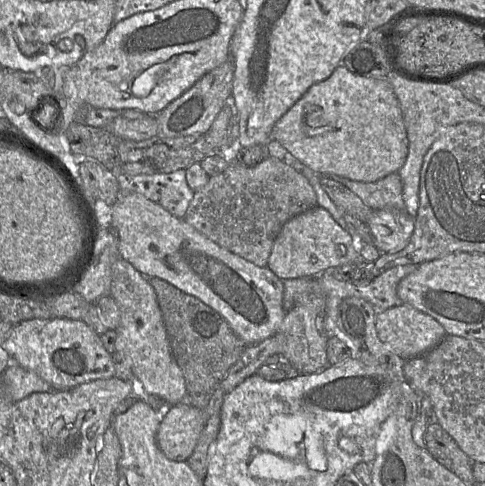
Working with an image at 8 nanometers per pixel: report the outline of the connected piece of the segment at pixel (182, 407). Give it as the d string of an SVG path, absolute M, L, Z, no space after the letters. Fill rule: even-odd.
M188 404L173 405L160 421L156 442L163 454L175 461L187 461L206 425L202 409Z

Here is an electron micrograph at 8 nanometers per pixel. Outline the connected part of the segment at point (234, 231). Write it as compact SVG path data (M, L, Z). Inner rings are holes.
M267 157L251 167L232 161L222 173L211 176L207 184L194 193L184 220L219 246L258 267L268 267L274 242L284 224L317 204L316 193L309 181L284 161Z

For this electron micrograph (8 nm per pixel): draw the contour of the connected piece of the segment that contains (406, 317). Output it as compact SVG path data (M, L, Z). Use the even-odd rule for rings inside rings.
M408 304L394 306L379 313L375 323L379 339L405 361L428 352L447 335L437 320Z

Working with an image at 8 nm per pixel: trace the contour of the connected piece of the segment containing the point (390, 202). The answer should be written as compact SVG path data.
M398 173L389 174L375 182L354 181L334 174L324 176L346 186L373 210L405 211L403 185Z

